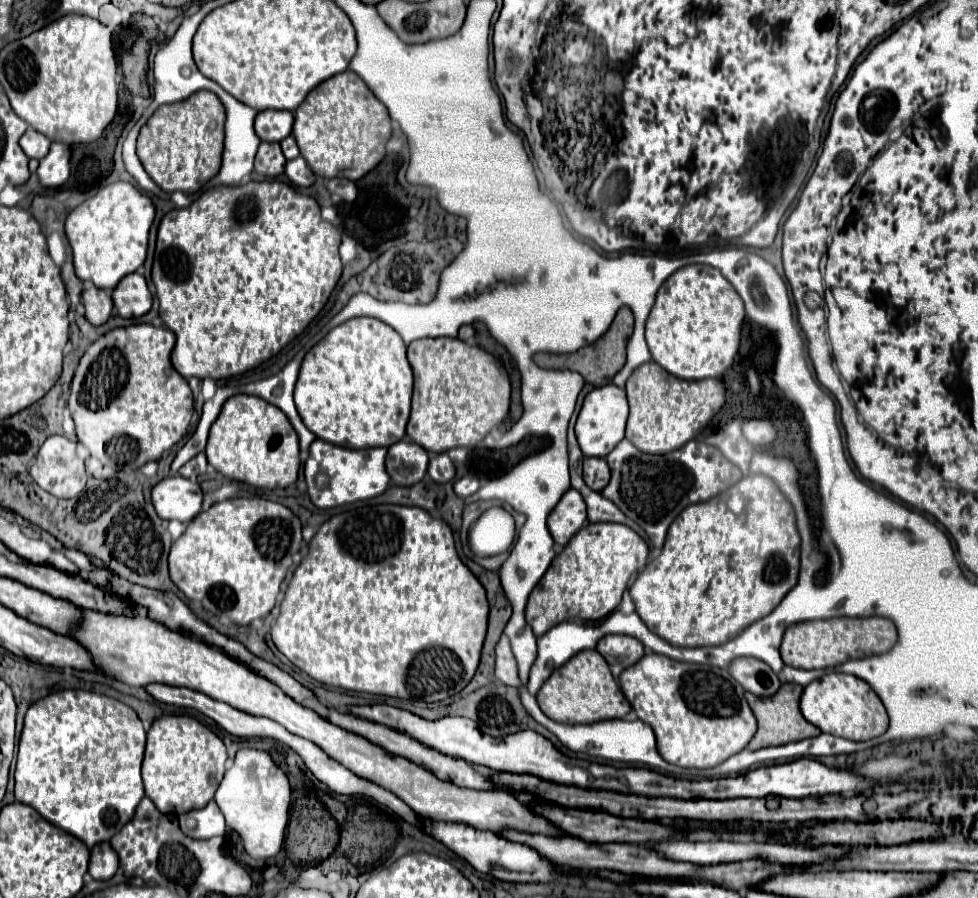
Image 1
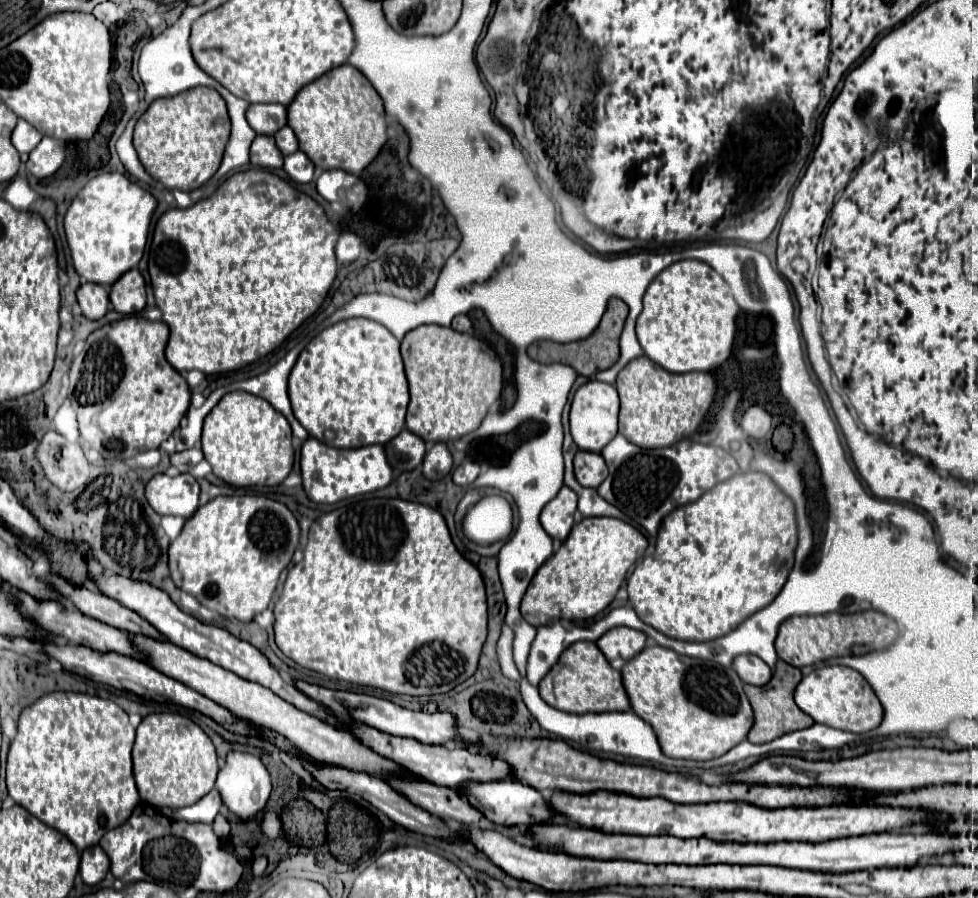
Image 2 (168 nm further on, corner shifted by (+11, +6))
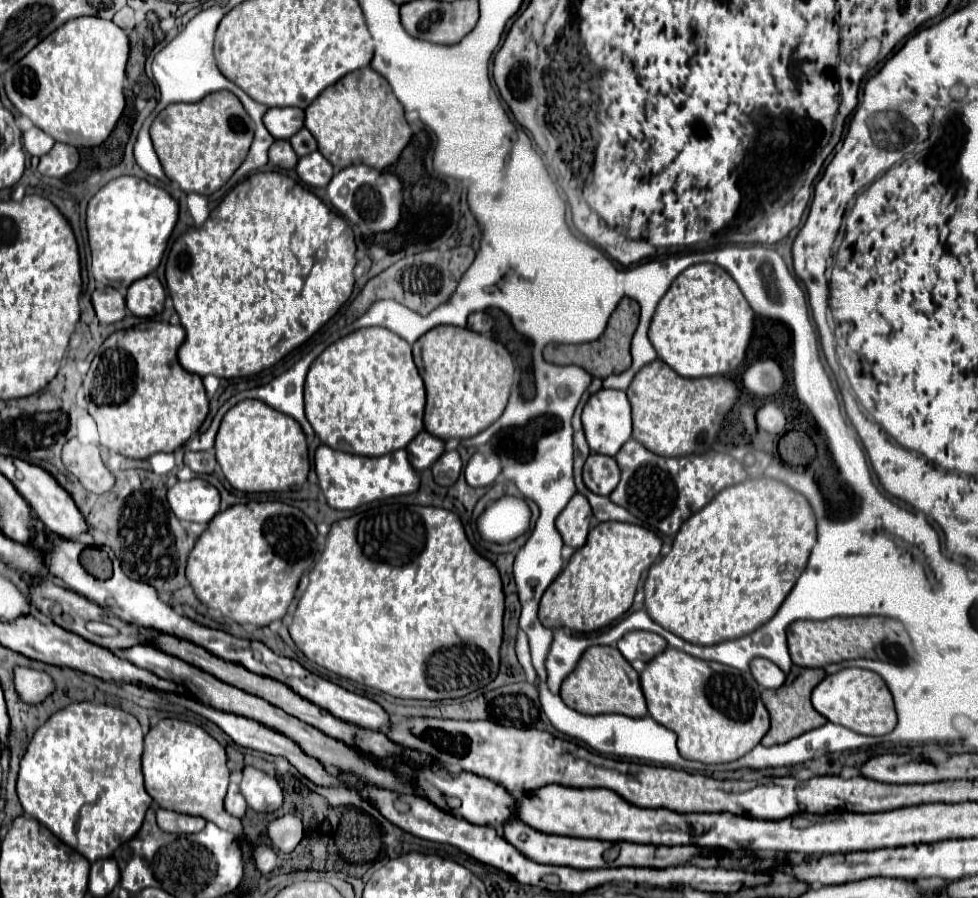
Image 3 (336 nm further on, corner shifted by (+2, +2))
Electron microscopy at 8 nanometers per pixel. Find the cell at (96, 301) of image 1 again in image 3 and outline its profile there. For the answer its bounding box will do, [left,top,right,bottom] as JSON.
[92,286,126,324]

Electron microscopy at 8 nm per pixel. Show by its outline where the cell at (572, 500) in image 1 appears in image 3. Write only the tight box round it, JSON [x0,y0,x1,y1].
[556,494,592,548]

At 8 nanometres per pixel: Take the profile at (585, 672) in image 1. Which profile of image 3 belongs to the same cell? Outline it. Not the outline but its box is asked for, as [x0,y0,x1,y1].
[560,646,646,716]

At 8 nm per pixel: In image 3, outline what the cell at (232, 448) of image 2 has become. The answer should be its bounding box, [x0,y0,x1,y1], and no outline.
[214,400,310,492]

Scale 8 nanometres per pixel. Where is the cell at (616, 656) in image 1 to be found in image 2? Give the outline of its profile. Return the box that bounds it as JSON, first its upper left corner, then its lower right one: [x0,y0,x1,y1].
[597,628,647,660]

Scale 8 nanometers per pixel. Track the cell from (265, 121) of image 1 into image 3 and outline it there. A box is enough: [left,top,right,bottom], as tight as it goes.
[264,108,304,138]

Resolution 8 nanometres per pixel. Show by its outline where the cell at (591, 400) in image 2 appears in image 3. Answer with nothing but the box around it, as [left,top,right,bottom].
[582,388,632,456]

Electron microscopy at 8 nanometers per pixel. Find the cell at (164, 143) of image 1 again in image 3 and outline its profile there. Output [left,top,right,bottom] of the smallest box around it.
[150,92,254,196]

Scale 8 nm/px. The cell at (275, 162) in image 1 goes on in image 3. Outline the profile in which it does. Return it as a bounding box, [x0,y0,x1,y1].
[268,140,298,170]

